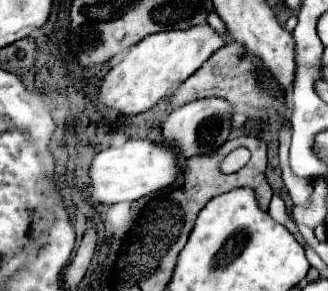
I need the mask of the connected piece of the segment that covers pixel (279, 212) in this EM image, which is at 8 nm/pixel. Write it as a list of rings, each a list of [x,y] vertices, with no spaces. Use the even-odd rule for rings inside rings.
[[[274,195],[274,197],[272,197],[272,201],[270,201],[270,215],[272,215],[278,223],[282,223],[286,229],[294,231],[294,233],[300,237],[300,233],[298,233],[296,225],[294,225],[294,223],[288,219],[288,215],[286,215],[286,205],[284,205],[284,201],[282,201],[278,195]]]

